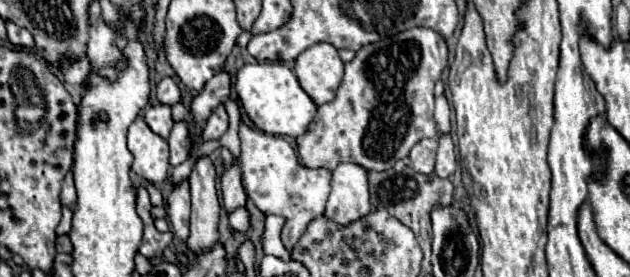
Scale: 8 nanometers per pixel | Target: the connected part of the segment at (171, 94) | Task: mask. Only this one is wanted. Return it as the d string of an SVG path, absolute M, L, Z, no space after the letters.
M164 78L158 88L156 88L156 94L158 94L158 100L166 106L174 106L180 102L180 88L178 84L172 80L172 78Z

